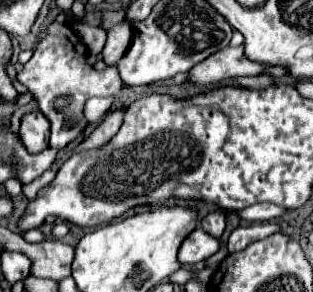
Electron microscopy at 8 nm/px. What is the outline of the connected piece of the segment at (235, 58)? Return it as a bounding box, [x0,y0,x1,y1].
[188,46,268,86]

